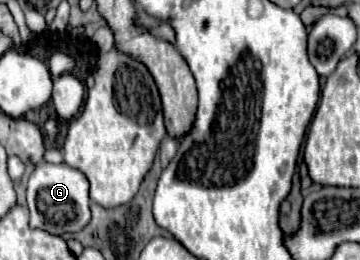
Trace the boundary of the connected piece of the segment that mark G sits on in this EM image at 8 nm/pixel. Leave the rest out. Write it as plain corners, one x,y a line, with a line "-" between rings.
41,162
27,184
27,208
31,214
29,226
45,230
55,236
75,234
87,226
91,220
89,210
89,182
83,172
67,164
49,164

